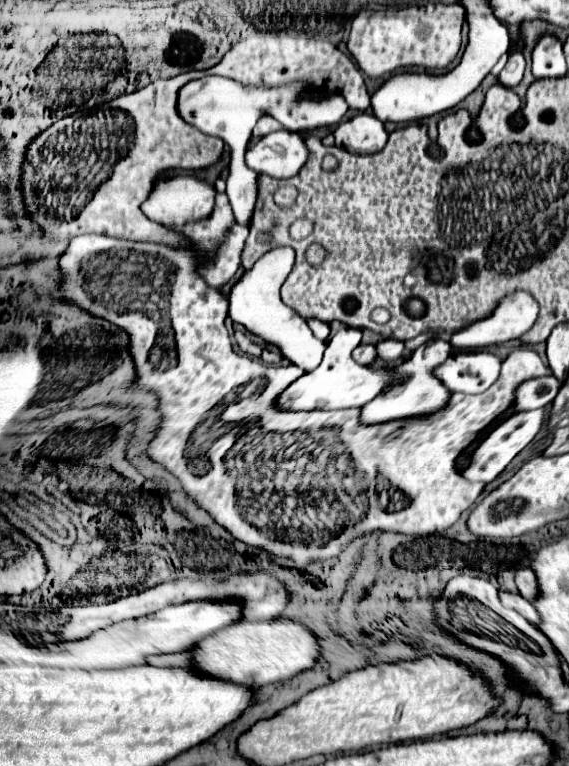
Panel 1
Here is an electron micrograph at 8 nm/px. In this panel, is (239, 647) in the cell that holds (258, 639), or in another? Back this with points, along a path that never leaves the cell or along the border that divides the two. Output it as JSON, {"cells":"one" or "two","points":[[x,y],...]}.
{"cells":"one","points":[[248,646]]}

